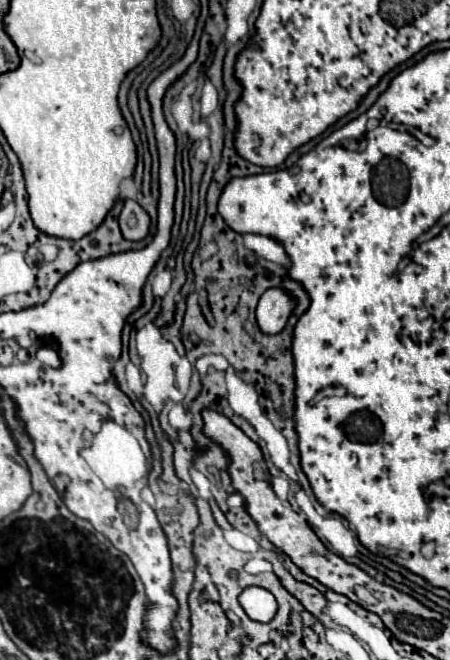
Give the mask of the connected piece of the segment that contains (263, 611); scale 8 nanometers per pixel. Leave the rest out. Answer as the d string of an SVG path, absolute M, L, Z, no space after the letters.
M245 588L245 614L255 622L271 622L277 612L277 600L265 588Z

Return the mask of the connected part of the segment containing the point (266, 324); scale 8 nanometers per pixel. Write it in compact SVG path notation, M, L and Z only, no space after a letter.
M271 288L267 290L257 304L257 324L263 334L277 334L287 324L287 318L293 310L295 302L283 290Z

